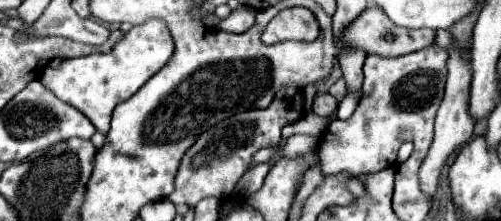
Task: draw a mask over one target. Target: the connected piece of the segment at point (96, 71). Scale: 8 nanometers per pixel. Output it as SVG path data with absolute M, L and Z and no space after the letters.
M152 19L144 25L132 27L110 53L92 53L88 57L66 59L56 71L48 67L40 81L60 101L82 111L98 131L108 133L112 109L132 97L156 71L160 71L172 57L172 51L174 47L168 29L164 23Z

